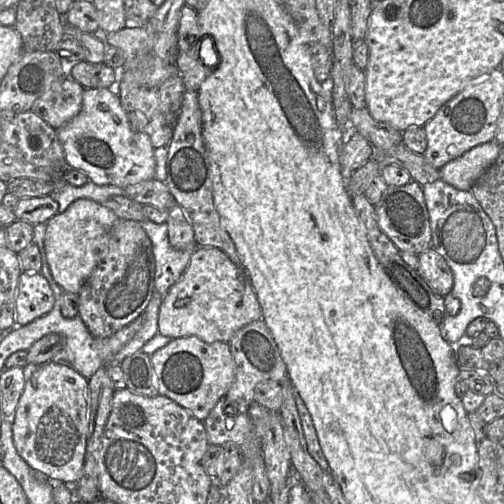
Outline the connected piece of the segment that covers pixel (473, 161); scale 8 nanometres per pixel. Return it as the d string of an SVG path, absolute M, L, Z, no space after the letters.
M495 140L473 147L440 168L440 180L462 191L471 190L480 176L495 162L501 147Z

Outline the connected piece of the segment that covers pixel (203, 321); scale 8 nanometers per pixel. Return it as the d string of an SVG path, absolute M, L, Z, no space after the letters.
M197 247L181 278L164 295L159 311L158 334L172 339L196 336L206 343L228 343L239 329L261 318L261 308L245 269L233 263L227 254L218 248Z

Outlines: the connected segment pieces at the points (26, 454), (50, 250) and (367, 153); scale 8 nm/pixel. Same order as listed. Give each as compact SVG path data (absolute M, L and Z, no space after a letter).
M54 360L27 372L25 388L11 418L18 454L53 482L75 485L83 474L88 440L89 379Z
M80 198L64 212L57 213L47 222L45 250L51 274L65 292L78 294L96 266L100 253L107 246L110 229L118 216L104 205L91 199Z
M356 130L344 132L339 161L345 177L365 165L374 153L372 144Z

